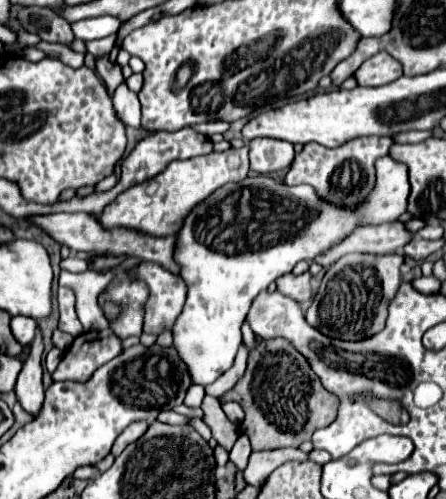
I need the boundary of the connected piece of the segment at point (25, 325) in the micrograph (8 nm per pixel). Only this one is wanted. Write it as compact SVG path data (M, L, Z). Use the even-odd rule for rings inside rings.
M14 316L10 322L10 328L12 328L14 338L18 338L18 342L24 346L24 344L30 344L34 338L36 320L30 316Z

